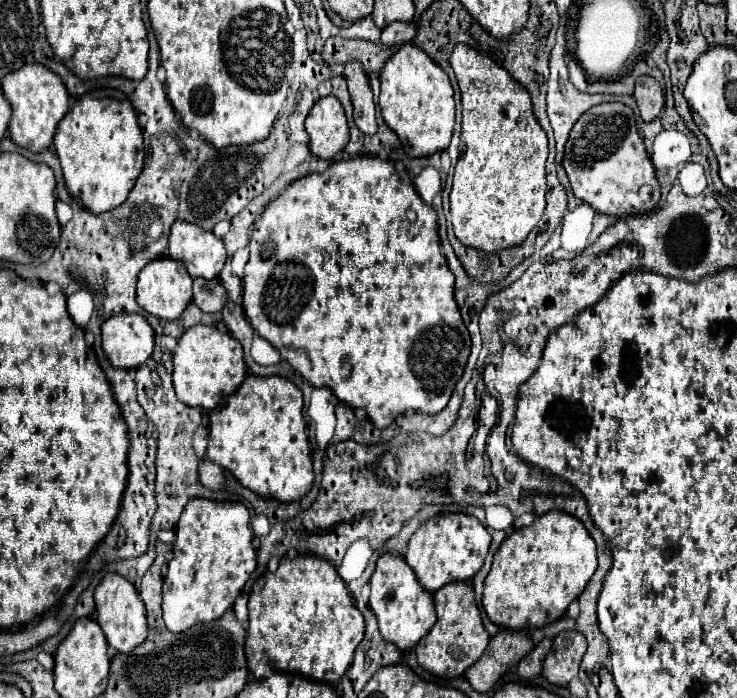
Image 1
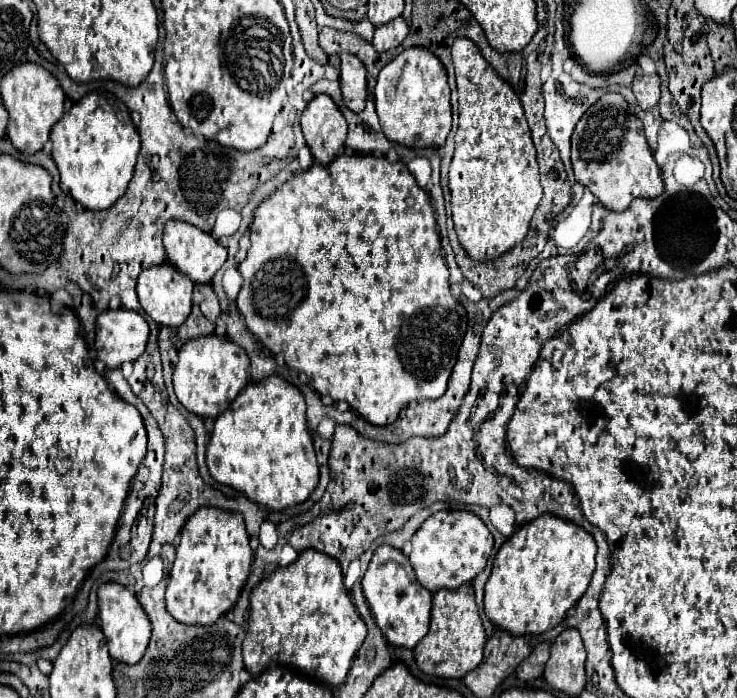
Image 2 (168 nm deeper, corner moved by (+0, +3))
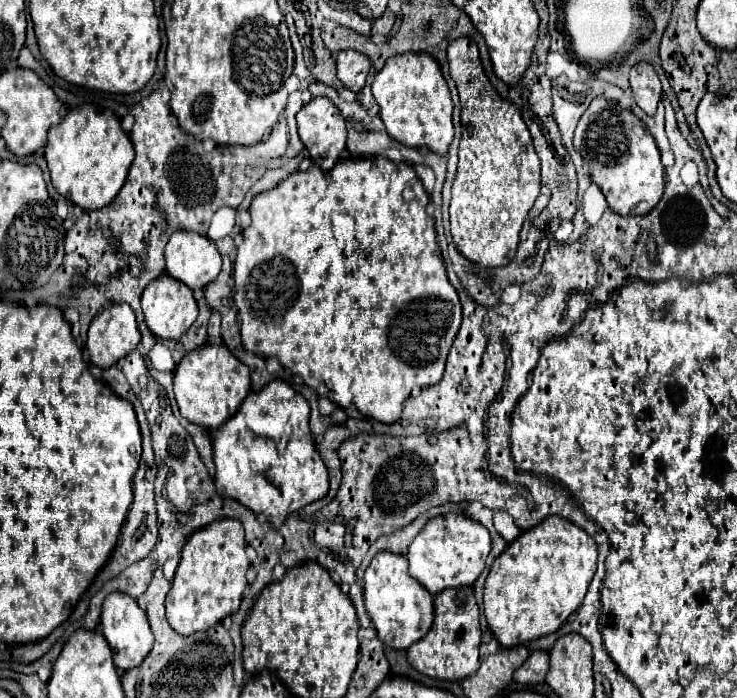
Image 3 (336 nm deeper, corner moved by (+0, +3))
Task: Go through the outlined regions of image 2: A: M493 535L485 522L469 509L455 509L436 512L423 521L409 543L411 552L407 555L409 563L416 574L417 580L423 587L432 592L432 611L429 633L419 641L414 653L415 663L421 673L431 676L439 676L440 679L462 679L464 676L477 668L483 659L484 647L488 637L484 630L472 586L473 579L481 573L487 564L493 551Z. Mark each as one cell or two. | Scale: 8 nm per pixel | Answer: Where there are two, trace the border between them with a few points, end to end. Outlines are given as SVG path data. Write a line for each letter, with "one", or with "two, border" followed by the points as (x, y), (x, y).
A: two, border (471, 583), (465, 582), (453, 589), (437, 589), (432, 593)

